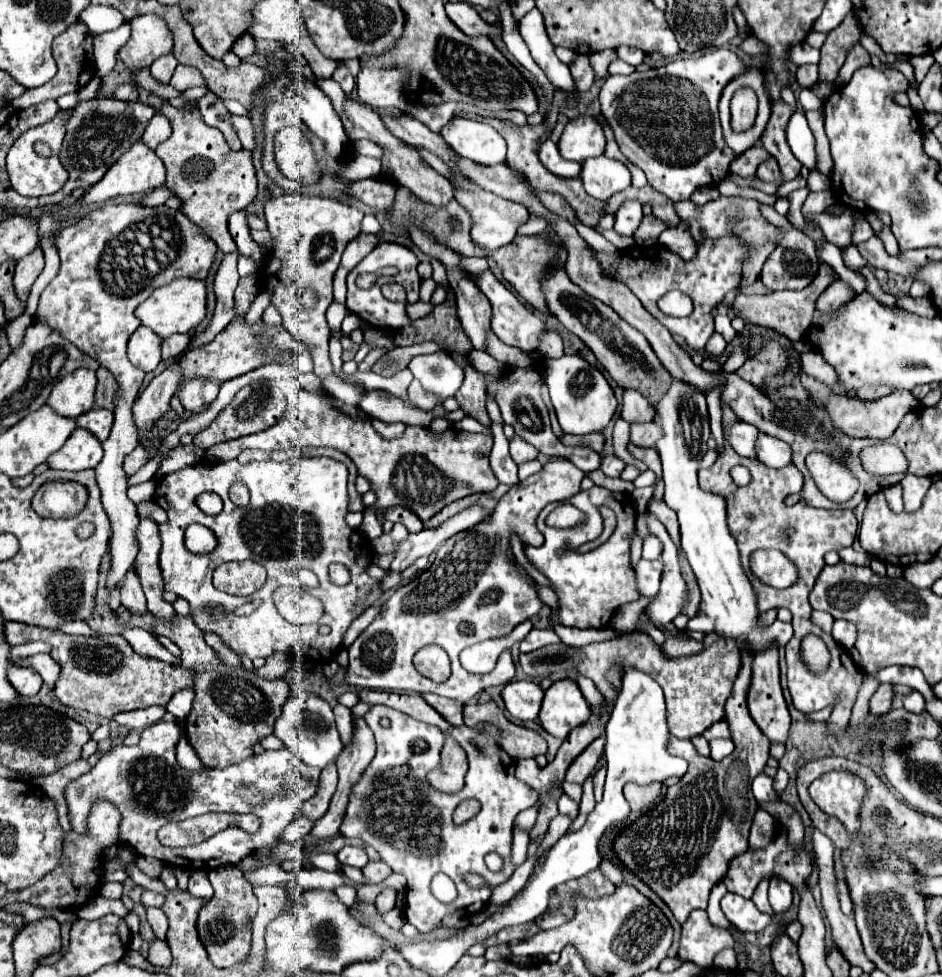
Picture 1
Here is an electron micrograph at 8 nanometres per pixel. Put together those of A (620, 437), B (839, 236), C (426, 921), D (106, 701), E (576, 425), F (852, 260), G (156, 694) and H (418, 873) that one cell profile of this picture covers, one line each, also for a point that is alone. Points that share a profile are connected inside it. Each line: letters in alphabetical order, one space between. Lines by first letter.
A
B
C H
D G
E
F

